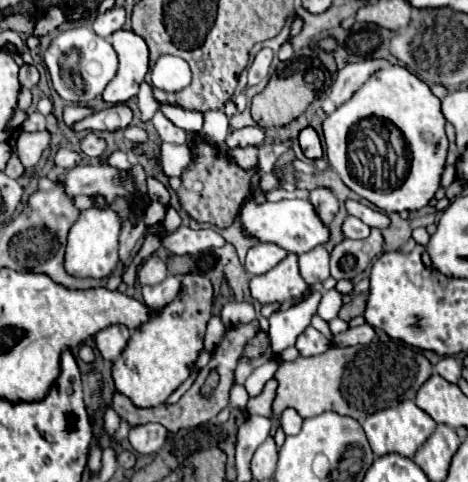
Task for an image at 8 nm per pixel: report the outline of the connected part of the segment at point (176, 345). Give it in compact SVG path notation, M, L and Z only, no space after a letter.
M184 275L182 289L170 305L150 315L146 323L132 329L130 341L122 357L112 367L116 389L130 397L136 407L156 407L188 379L194 369L194 361L204 347L206 325L212 317L214 289L204 275Z

